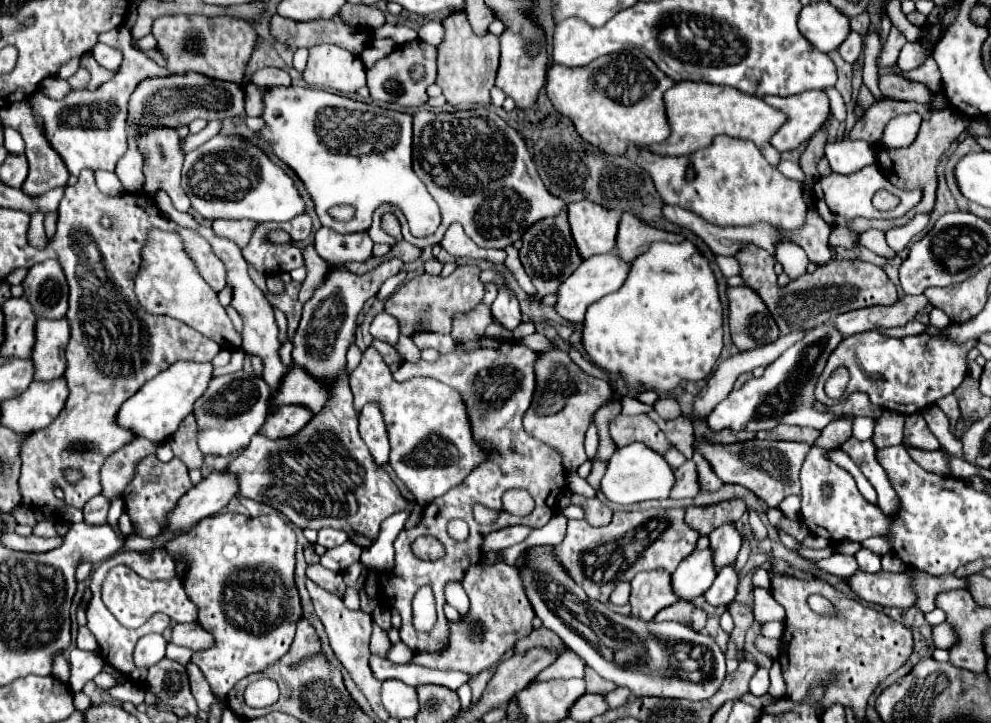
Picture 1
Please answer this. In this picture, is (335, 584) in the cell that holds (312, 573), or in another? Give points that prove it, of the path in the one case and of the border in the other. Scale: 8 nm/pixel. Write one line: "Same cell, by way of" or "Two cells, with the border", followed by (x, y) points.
Same cell, by way of (324, 577)

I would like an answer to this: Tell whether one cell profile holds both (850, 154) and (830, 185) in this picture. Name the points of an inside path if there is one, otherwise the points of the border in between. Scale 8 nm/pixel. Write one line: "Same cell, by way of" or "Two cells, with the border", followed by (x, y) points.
Two cells, with the border (832, 173), (844, 175), (852, 174), (853, 172), (861, 171), (864, 167), (867, 167), (868, 165), (877, 164)

